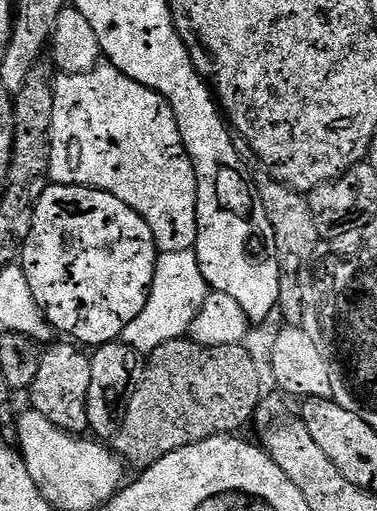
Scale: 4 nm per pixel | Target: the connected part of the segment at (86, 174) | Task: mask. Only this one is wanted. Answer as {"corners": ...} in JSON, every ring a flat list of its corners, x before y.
{"corners":[[103,62,87,75,67,75,62,73,54,79,53,93,55,94,55,110,52,111,52,136,49,149,49,174,48,179,55,184,79,185,84,188,97,188,101,192,111,193,119,198,125,205,131,206,136,213,147,222,153,240,157,243,158,253,169,251,187,251,192,249,197,242,197,169,188,152,185,143,181,140,181,125,169,106,169,101,158,92,137,84,133,79,118,70,113,64]]}

